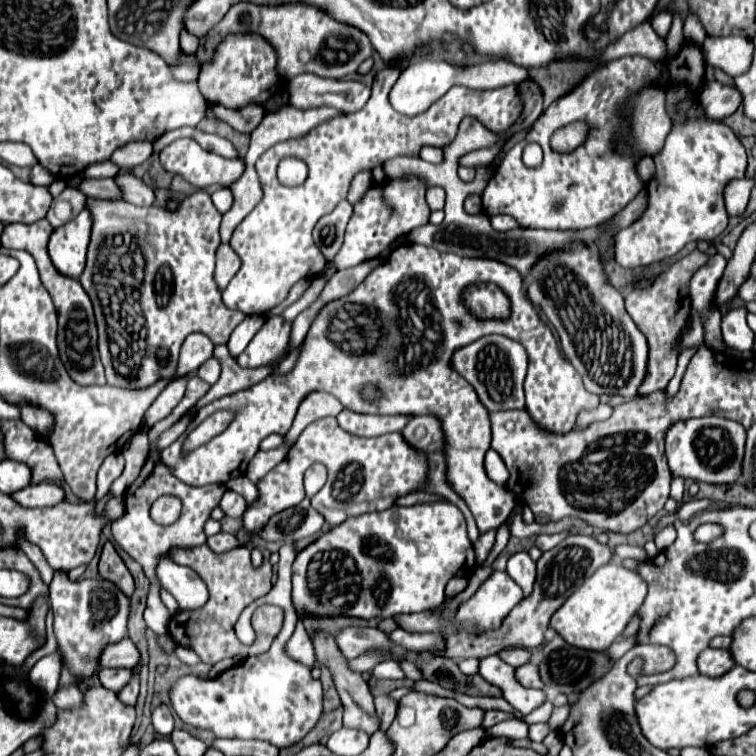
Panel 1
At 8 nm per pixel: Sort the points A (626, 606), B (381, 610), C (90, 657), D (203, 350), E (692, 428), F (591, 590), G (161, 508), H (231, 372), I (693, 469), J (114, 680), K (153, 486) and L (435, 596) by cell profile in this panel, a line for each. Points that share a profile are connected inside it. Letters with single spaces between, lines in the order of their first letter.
A F
B L
C
D
E I
G
H
J
K

